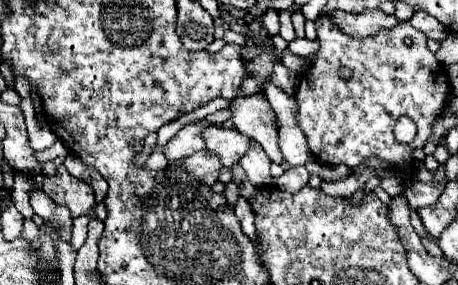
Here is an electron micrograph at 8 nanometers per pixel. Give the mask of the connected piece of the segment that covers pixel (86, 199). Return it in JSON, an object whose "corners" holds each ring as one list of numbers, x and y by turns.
{"corners":[[59,166,53,176,43,178,43,192,55,202,71,210,73,218,79,218,81,214,89,214,95,206,95,194,93,188,73,178,65,166]]}

